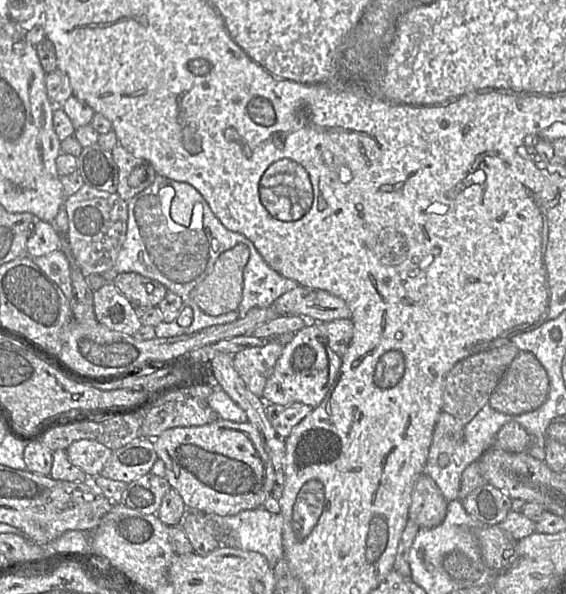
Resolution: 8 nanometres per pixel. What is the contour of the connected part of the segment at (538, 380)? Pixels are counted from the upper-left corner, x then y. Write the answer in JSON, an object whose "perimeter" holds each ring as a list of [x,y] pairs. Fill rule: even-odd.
{"perimeter":[[[520,351],[503,374],[488,404],[498,412],[521,415],[540,408],[548,398],[549,389],[547,372],[539,360],[530,352]]]}

